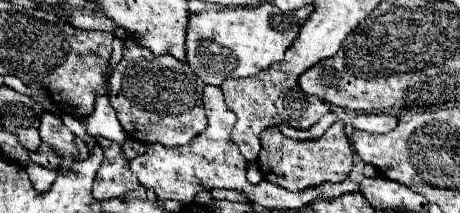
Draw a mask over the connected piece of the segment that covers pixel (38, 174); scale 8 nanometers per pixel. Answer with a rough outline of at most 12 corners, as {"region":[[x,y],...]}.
{"region":[[29,164],[27,174],[37,192],[47,192],[57,170]]}

